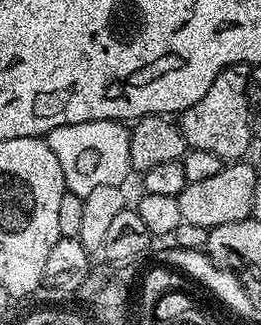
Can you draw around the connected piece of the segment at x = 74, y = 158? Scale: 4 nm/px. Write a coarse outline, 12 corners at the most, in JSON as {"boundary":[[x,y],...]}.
{"boundary":[[56,127],[44,138],[69,192],[125,186],[130,129]]}

